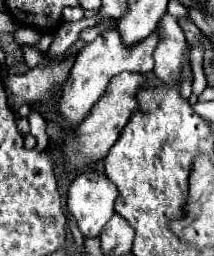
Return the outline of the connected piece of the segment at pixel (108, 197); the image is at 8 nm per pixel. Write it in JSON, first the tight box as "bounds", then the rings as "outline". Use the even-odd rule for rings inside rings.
{"bounds":[68,171,116,237],"outline":[[[96,171],[80,173],[68,189],[68,211],[78,223],[84,237],[98,237],[102,227],[114,215],[116,185]]]}

